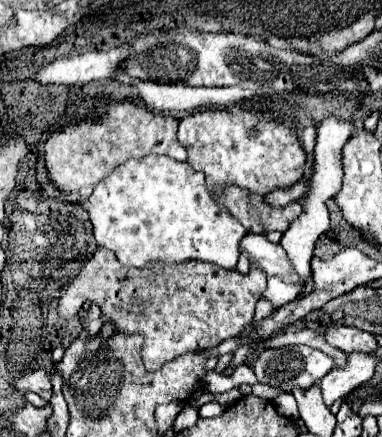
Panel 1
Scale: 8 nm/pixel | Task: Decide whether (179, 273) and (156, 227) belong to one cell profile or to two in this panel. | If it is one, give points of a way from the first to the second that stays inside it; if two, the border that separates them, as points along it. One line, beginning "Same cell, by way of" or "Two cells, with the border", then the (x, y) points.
Two cells, with the border (132, 267), (143, 268), (147, 263), (181, 264), (192, 260), (218, 266)

